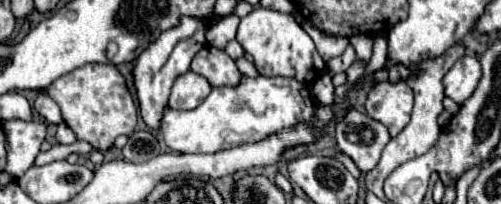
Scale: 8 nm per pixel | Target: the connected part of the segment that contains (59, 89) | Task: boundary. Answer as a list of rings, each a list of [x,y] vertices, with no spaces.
[[[85,64],[71,74],[57,78],[45,92],[59,104],[63,120],[75,136],[79,140],[87,140],[99,152],[111,150],[117,136],[129,136],[135,132],[139,116],[137,106],[125,78],[111,64]]]

